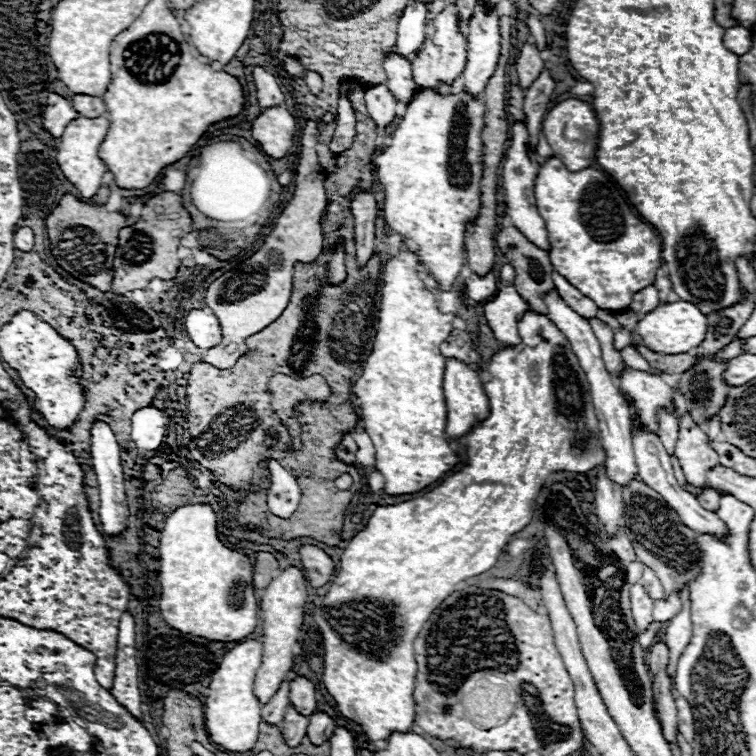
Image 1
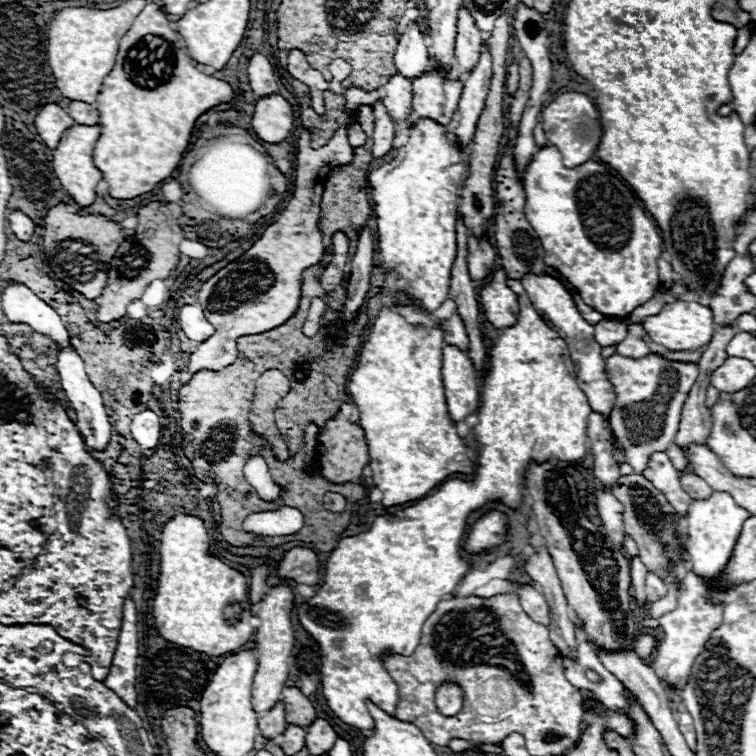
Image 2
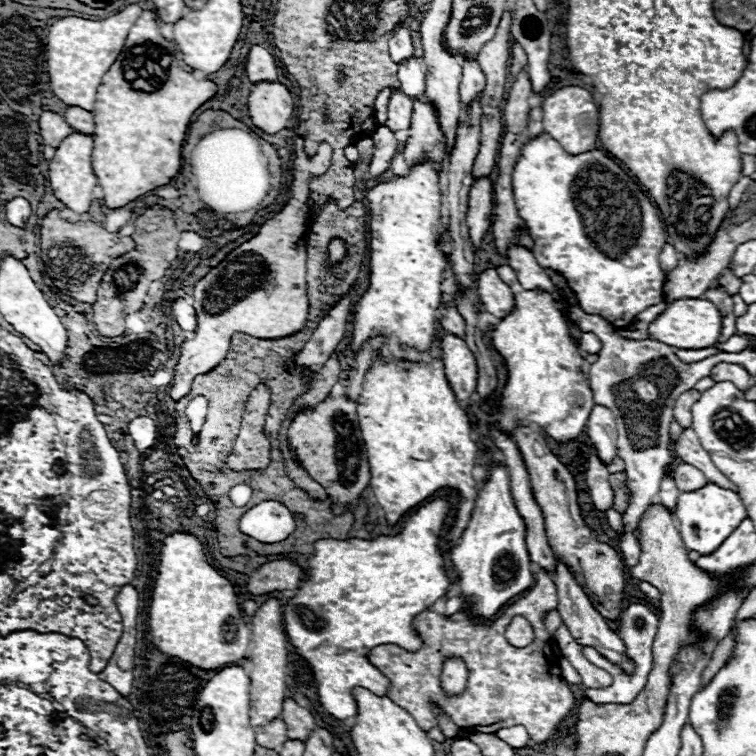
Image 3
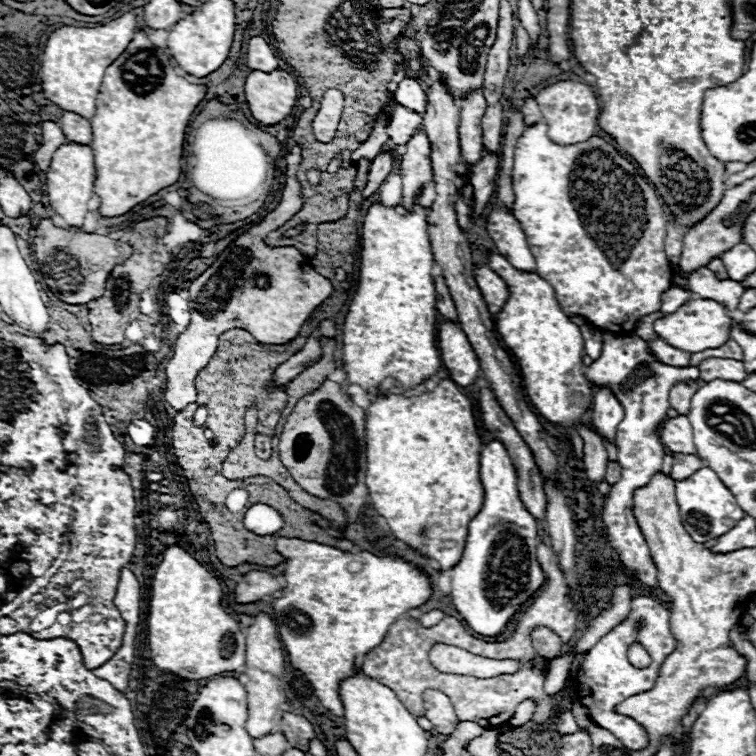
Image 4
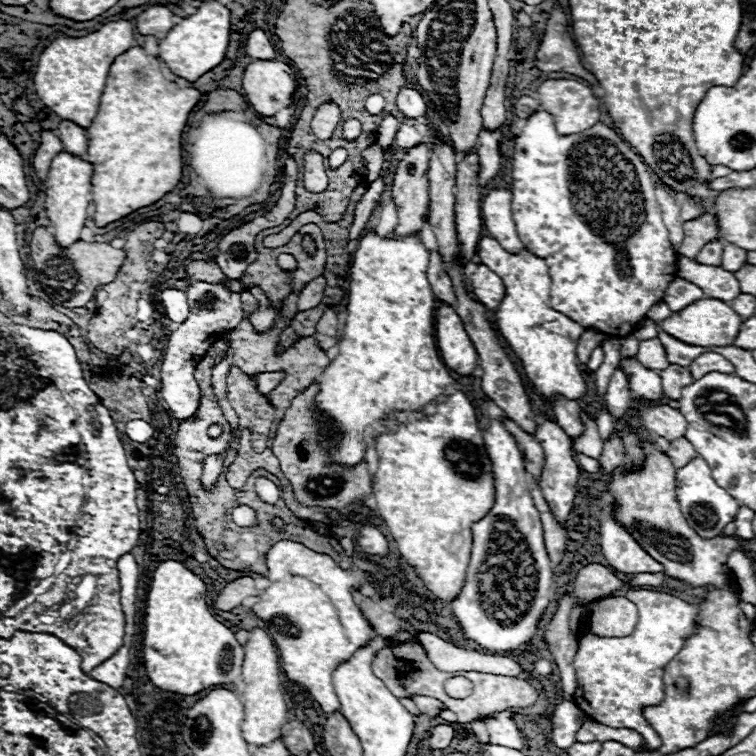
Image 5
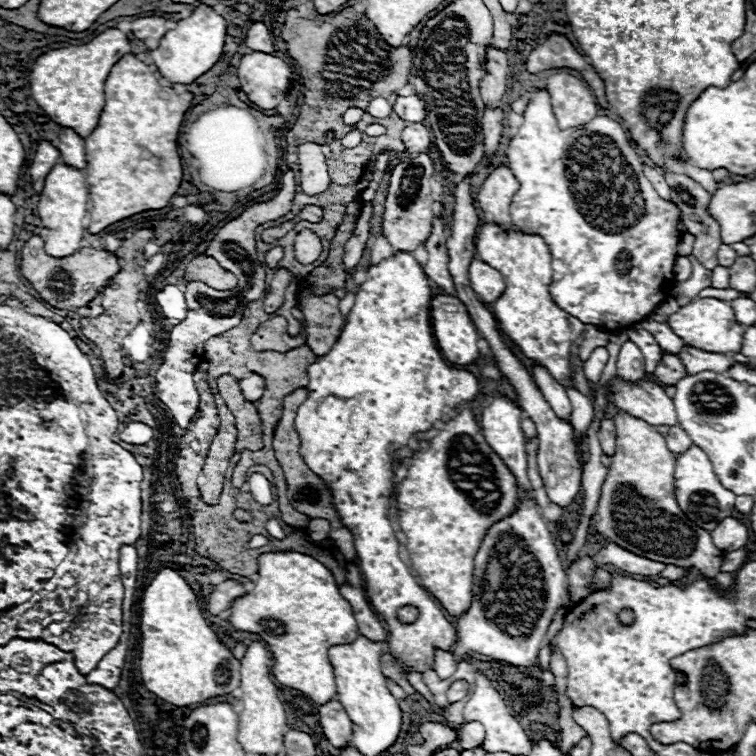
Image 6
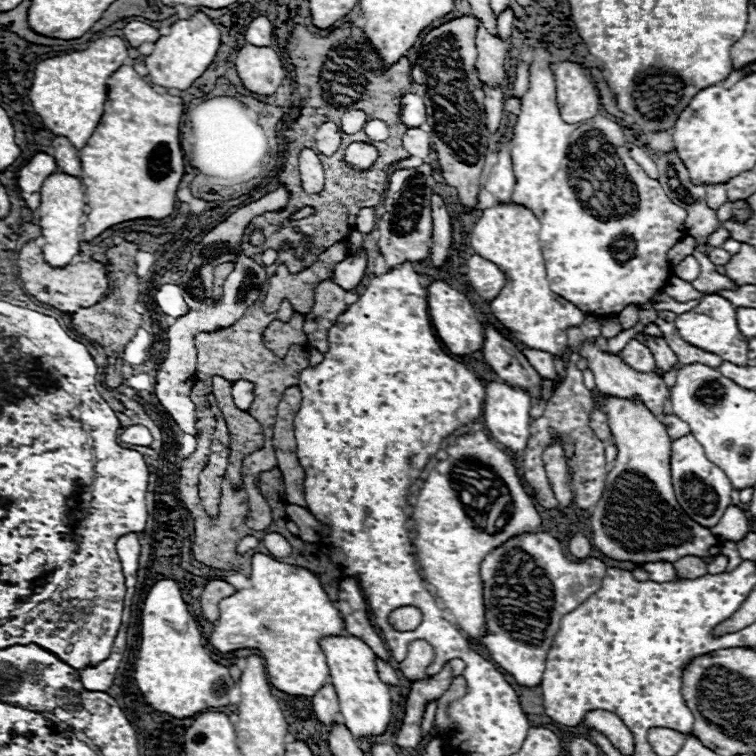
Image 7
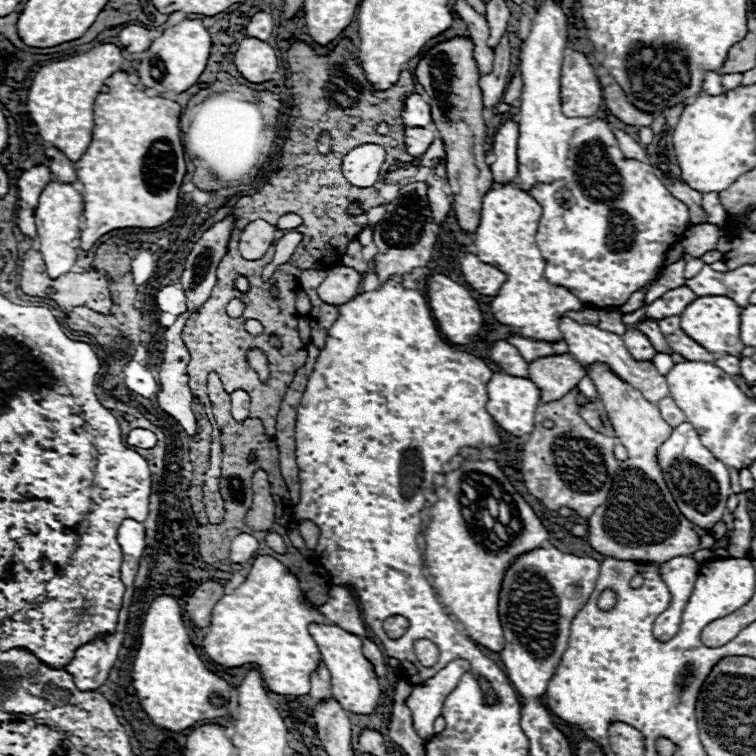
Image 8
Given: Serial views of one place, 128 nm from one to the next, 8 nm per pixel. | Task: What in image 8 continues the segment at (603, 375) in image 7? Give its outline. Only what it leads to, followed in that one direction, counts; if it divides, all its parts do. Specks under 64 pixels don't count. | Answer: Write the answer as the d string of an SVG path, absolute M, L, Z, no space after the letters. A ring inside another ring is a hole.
M564 316L560 320L560 332L564 336L564 342L568 344L568 352L574 354L574 358L588 366L588 364L594 364L594 362L602 362L606 364L612 372L616 372L616 376L620 376L626 384L632 384L634 388L638 388L642 392L642 396L652 402L652 404L658 404L664 396L668 396L668 386L666 386L666 378L662 374L658 374L658 370L654 368L652 362L636 362L626 346L624 346L624 340L612 332L604 332L596 326L588 326L588 324L576 324L574 320L570 320L568 316Z

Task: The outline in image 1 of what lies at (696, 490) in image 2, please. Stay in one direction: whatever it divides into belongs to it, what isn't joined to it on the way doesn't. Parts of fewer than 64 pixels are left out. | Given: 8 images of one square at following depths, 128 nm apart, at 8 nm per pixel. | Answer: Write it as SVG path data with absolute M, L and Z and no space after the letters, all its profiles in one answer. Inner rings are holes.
M702 490L696 494L696 498L700 500L702 508L706 508L708 512L716 512L720 506L720 496L714 490Z

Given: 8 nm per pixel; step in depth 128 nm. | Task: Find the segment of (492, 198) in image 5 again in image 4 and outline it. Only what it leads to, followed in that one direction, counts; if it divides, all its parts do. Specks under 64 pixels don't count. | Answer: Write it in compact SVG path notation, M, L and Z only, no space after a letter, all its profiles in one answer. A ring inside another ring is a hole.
M502 206L492 208L488 216L488 234L492 236L496 250L506 260L510 260L514 268L520 268L520 272L536 272L534 256L528 248L518 220L512 214L508 214Z

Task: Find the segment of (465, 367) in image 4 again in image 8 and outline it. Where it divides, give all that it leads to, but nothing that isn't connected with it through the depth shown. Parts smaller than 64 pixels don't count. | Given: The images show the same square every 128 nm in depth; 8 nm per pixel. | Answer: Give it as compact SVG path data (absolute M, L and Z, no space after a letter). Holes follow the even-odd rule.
M436 274L428 280L426 300L428 300L430 312L432 312L438 328L440 328L440 332L446 336L448 342L452 342L452 344L470 344L478 336L478 332L482 328L482 312L478 308L478 302L470 296L470 292L464 286L456 284L448 276Z

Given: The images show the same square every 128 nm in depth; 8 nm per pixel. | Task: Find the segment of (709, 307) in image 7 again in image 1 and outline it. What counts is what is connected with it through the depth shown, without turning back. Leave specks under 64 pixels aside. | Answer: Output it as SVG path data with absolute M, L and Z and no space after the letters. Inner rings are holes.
M678 300L670 304L660 304L652 312L648 312L642 320L638 320L636 332L652 352L670 356L670 354L682 354L698 348L706 336L706 330L708 330L706 324L708 324L706 316L694 304Z

